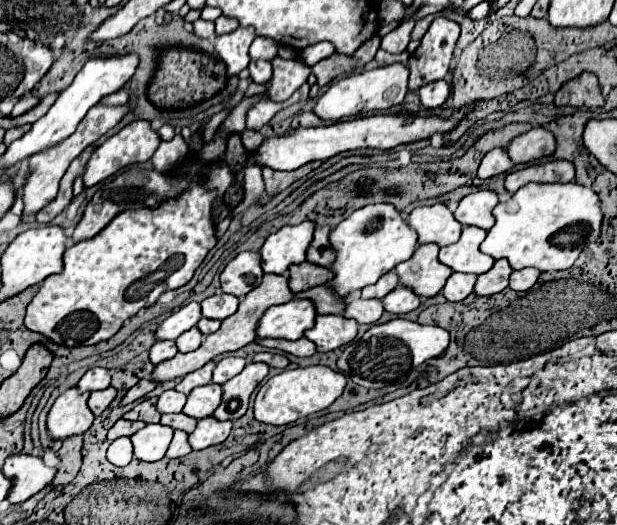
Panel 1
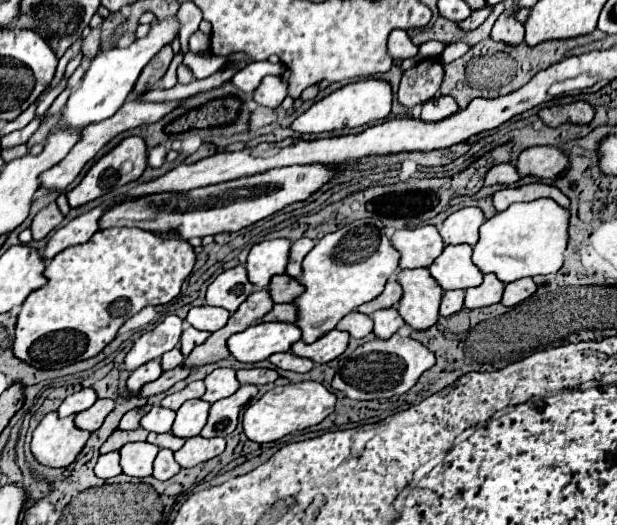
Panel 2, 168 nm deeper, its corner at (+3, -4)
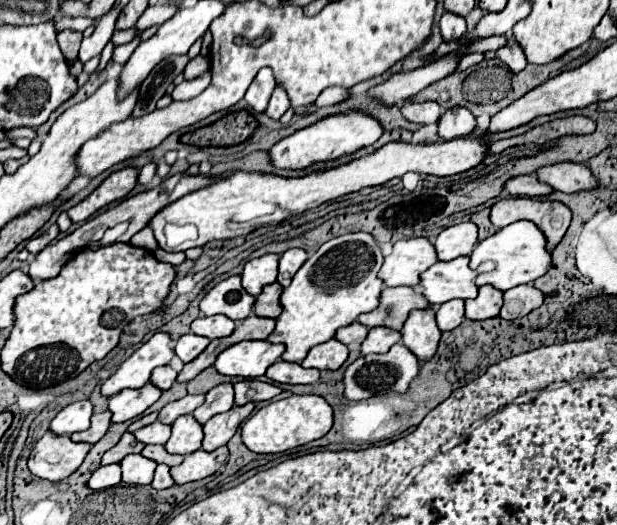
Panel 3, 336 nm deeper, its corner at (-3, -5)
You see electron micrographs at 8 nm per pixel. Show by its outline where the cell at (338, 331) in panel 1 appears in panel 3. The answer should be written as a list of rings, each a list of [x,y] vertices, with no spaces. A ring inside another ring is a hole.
[[[331,338],[311,348],[311,352],[305,356],[301,366],[317,368],[317,370],[337,370],[347,360],[347,356],[349,356],[349,348],[343,342]]]

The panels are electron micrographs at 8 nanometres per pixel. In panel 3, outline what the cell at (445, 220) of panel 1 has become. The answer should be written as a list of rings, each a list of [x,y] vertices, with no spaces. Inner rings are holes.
[[[429,238],[399,240],[393,244],[393,252],[385,258],[379,276],[387,286],[415,286],[435,260],[435,246]]]

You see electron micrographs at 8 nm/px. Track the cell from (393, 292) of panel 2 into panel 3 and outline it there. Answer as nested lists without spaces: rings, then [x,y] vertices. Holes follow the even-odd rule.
[[[385,286],[381,292],[379,308],[375,308],[373,312],[361,314],[357,320],[367,328],[389,326],[393,330],[401,330],[411,310],[427,308],[427,306],[429,306],[427,298],[409,286],[399,286],[399,288]]]

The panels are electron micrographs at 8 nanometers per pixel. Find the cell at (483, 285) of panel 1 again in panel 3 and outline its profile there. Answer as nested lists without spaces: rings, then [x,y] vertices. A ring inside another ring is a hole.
[[[489,284],[479,288],[479,296],[465,302],[465,316],[471,320],[487,320],[499,314],[503,304],[503,294]]]

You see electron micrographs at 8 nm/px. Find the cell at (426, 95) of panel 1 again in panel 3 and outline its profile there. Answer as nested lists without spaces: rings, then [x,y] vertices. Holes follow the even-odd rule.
[[[451,108],[443,112],[443,118],[439,118],[437,126],[439,126],[439,136],[443,140],[453,140],[471,134],[475,128],[475,118],[465,108]]]

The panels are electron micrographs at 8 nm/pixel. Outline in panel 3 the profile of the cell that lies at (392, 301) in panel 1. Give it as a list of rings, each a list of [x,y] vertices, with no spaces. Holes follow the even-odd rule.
[[[371,328],[369,336],[361,344],[361,354],[387,352],[397,342],[401,342],[401,332],[391,332],[391,328]]]

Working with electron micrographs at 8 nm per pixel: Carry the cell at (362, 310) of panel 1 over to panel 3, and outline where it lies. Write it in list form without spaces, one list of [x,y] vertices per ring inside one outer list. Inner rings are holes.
[[[357,320],[355,322],[351,322],[351,326],[343,326],[343,328],[339,328],[339,332],[335,334],[335,338],[339,340],[339,342],[343,342],[343,344],[353,344],[353,342],[357,342],[357,344],[361,344],[365,338],[367,338],[367,328],[363,328],[363,324],[359,324]]]

